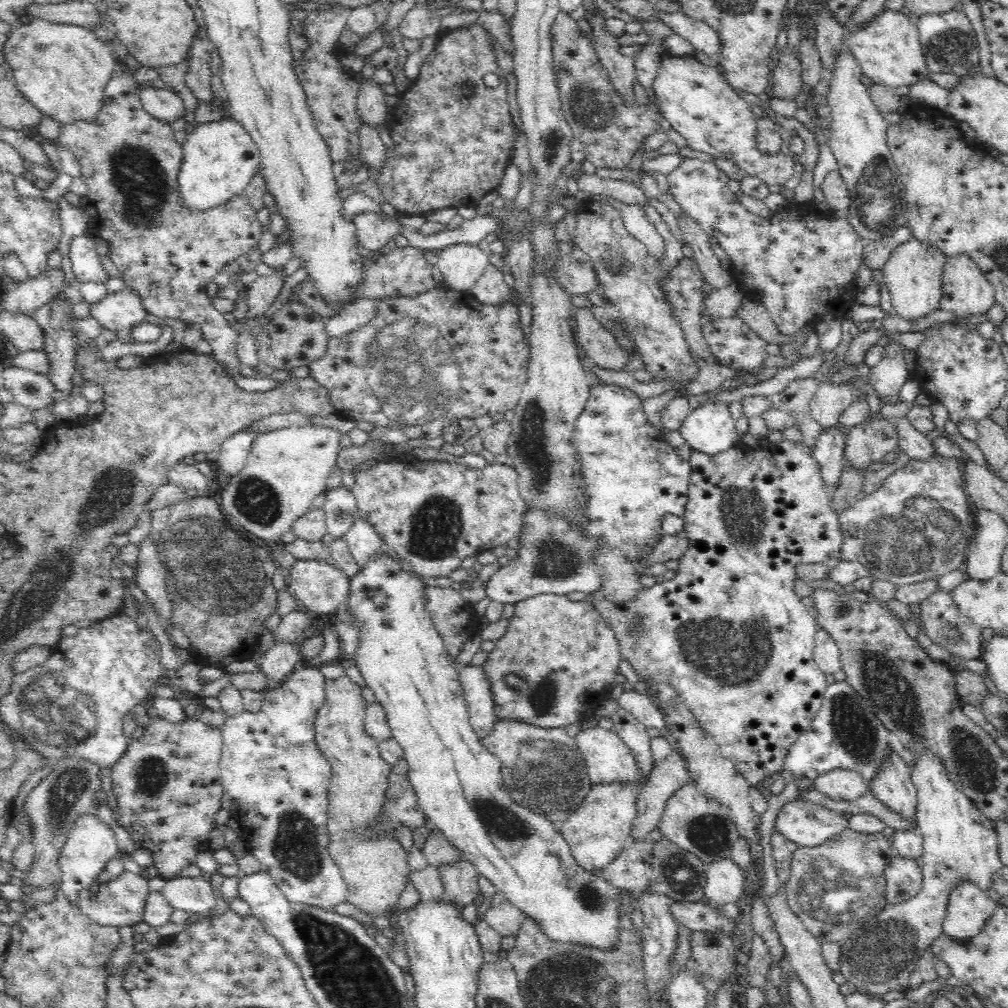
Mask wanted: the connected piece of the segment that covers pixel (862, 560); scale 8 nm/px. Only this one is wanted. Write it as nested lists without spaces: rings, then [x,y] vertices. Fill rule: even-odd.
[[[934,454],[929,462],[909,460],[890,477],[877,491],[854,501],[842,516],[839,516],[842,532],[842,548],[839,558],[846,562],[859,562],[874,579],[888,580],[898,586],[940,578],[956,570],[965,561],[969,538],[974,536],[973,505],[965,491],[963,470],[958,459]]]

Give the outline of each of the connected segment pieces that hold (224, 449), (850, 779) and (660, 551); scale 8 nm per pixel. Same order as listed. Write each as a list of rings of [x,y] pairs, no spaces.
[[[248,427],[236,432],[222,444],[217,452],[217,468],[226,474],[236,476],[246,466],[254,442],[264,434],[267,432],[263,432],[263,430],[253,432]]]
[[[832,770],[813,780],[813,788],[836,800],[852,800],[866,794],[868,783],[852,770]]]
[[[686,527],[676,534],[664,533],[660,542],[655,547],[655,552],[648,558],[648,564],[636,566],[636,571],[642,574],[648,572],[648,568],[657,562],[668,562],[668,560],[680,558],[690,547],[690,540],[686,531]]]

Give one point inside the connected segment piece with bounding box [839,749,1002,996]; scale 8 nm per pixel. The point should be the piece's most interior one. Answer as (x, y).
(959, 842)

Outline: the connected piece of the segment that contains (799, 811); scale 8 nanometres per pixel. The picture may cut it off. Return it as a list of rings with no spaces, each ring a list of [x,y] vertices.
[[[794,800],[783,807],[775,827],[800,847],[816,847],[842,836],[850,828],[842,813],[818,804]]]

